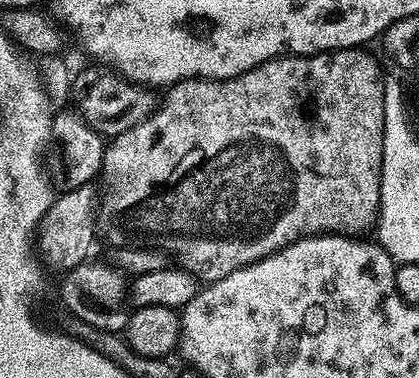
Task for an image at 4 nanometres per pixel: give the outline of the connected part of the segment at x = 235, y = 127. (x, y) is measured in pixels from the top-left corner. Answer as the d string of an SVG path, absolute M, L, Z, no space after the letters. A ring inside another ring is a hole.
M335 48L335 49L334 49L334 51L333 51L333 52L317 52L317 54L315 54L315 55L314 55L314 56L304 56L304 55L301 55L301 54L280 54L280 55L278 55L278 57L277 57L277 58L276 58L276 59L275 59L275 60L269 60L269 61L268 61L268 62L264 62L264 63L263 63L263 64L261 64L261 65L260 65L260 66L256 66L256 67L255 67L255 68L253 68L253 69L252 69L252 70L251 70L251 71L250 71L250 72L245 72L245 73L244 73L244 74L240 74L240 75L239 75L239 76L233 76L233 77L232 77L232 78L228 78L228 79L227 79L227 80L203 80L203 79L201 79L201 78L195 78L195 79L192 79L192 80L182 80L182 81L180 81L180 82L179 82L179 84L172 84L172 85L169 85L169 87L167 87L167 88L166 88L166 89L165 89L165 92L164 92L164 95L166 95L166 97L164 97L164 98L163 98L163 100L162 100L162 97L161 97L161 100L160 100L160 103L159 103L159 104L158 104L158 105L157 105L157 107L155 107L155 108L154 108L154 109L153 109L153 111L151 111L151 112L150 112L150 113L149 113L149 114L147 114L147 115L145 115L145 116L143 116L143 117L142 117L142 119L141 119L141 120L139 120L139 121L138 121L138 123L137 123L137 124L133 124L133 125L132 125L132 126L131 126L131 128L126 128L126 129L125 129L125 130L124 130L124 131L123 131L123 132L121 132L121 134L120 134L120 135L118 135L118 136L115 136L115 137L113 137L113 139L111 139L111 140L110 140L110 141L109 141L109 143L107 143L107 144L106 144L106 145L105 145L105 148L104 148L104 151L103 151L103 153L102 153L102 169L101 169L101 171L100 171L100 181L101 181L101 180L102 180L102 192L101 192L101 188L100 188L100 191L99 191L99 192L98 192L98 193L97 193L97 196L96 196L96 220L97 220L97 223L98 223L98 224L99 224L99 225L101 225L101 227L102 227L102 224L103 224L103 226L104 226L104 227L106 227L106 228L110 228L110 232L111 232L111 234L112 234L112 235L114 235L114 241L113 241L113 243L114 243L114 244L115 244L115 245L118 245L118 246L121 246L121 247L124 247L124 248L154 248L154 249L156 249L156 250L157 250L157 251L158 251L158 252L165 252L165 253L166 253L166 255L167 255L167 257L170 257L170 258L174 258L174 256L179 256L179 258L180 258L180 259L182 259L182 261L180 261L180 267L181 267L181 268L182 268L182 269L183 269L183 271L185 271L185 272L190 272L190 273L191 273L191 275L193 275L193 276L194 276L194 277L195 277L195 278L197 278L197 279L198 279L198 280L199 280L199 282L213 282L213 281L216 281L216 280L219 280L219 279L220 279L220 278L224 278L224 277L225 277L225 276L227 276L227 275L228 275L228 274L232 274L232 273L233 273L233 272L235 272L235 271L236 271L236 270L240 270L240 269L241 269L241 268L243 268L243 267L244 267L244 266L248 266L248 265L249 265L249 264L254 264L254 263L255 263L255 262L257 262L257 260L262 260L262 259L264 259L264 258L265 258L265 257L266 257L266 256L270 256L270 255L271 255L271 254L273 254L273 252L279 252L279 250L280 250L280 249L282 249L282 248L285 248L285 247L286 247L286 245L288 245L288 244L295 244L295 242L296 242L296 241L298 241L298 240L302 240L302 239L304 239L304 237L306 237L306 236L320 236L320 235L323 235L323 234L337 234L337 235L340 235L340 236L352 236L352 237L355 237L355 238L358 238L358 237L361 237L361 236L362 236L362 235L363 235L363 234L366 234L366 231L368 231L368 230L369 230L369 228L370 228L370 231L371 231L371 229L373 229L373 228L374 228L374 227L375 227L375 225L377 225L377 222L378 222L378 209L379 209L379 208L380 208L380 206L381 206L381 198L380 198L380 184L381 184L381 151L382 151L382 150L383 150L383 149L384 149L384 94L385 94L385 86L384 86L384 84L383 84L383 77L384 77L384 69L383 69L383 70L382 70L382 68L381 68L381 66L380 66L380 65L378 65L378 60L377 60L377 58L376 58L376 57L374 57L374 56L369 56L369 54L368 54L368 53L366 53L366 50L363 50L363 49L362 49L362 48Z

